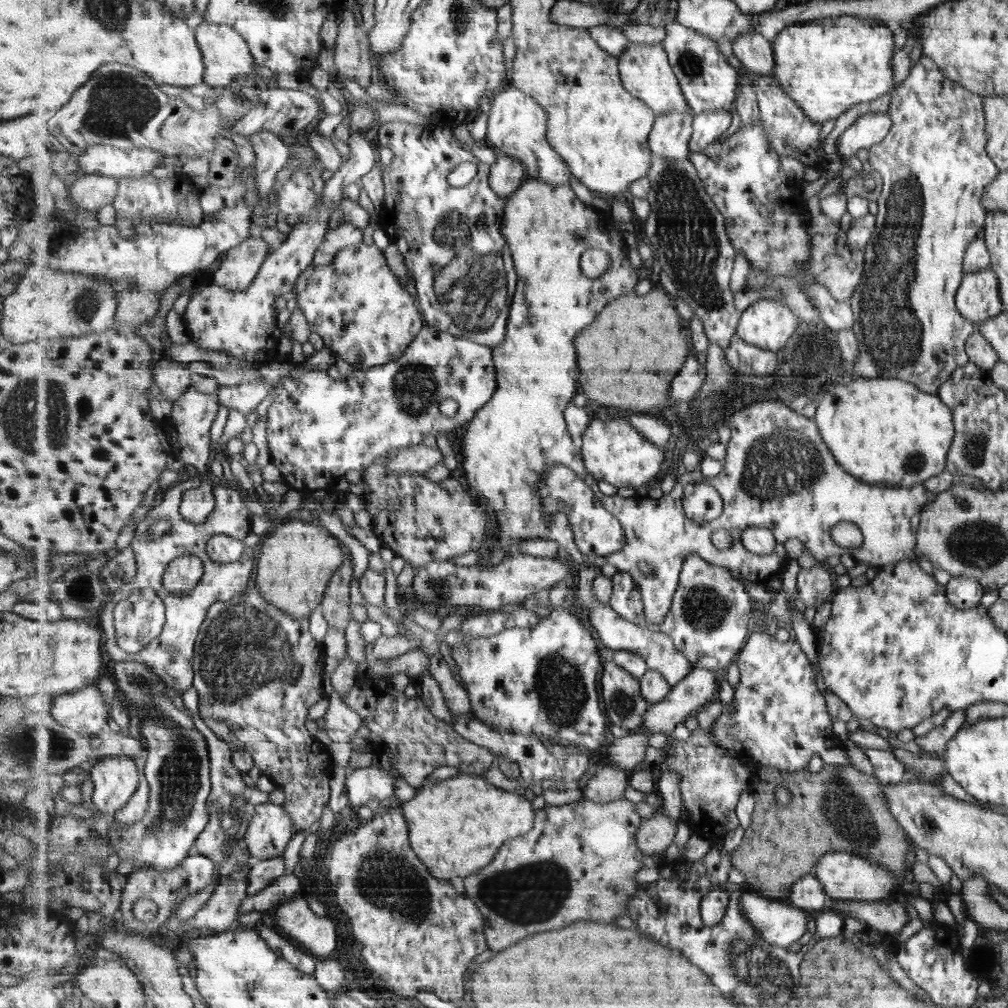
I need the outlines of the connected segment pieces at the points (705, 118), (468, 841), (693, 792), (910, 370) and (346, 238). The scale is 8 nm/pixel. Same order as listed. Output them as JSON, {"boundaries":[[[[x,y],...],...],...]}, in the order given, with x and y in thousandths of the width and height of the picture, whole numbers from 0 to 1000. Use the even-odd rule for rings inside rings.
{"boundaries":[[[[707,109],[688,114],[688,136],[684,147],[687,152],[697,151],[723,127],[725,127],[724,110]]],[[[454,768],[452,771],[422,777],[398,802],[405,816],[407,836],[414,843],[414,849],[426,859],[427,867],[443,874],[453,870],[460,873],[477,864],[503,835],[524,827],[532,818],[533,805],[529,802],[526,788],[499,784],[480,770],[467,768]]],[[[694,721],[685,725],[679,736],[665,733],[660,743],[661,756],[651,760],[652,770],[660,766],[672,766],[676,772],[676,786],[679,800],[683,805],[686,825],[695,827],[703,836],[717,834],[725,823],[731,823],[734,813],[730,808],[735,788],[741,786],[748,764],[741,762],[740,756],[721,745],[701,730]]],[[[913,54],[911,61],[902,68],[902,71],[890,86],[886,86],[882,92],[882,107],[880,107],[880,116],[884,118],[884,126],[880,134],[872,143],[862,148],[862,159],[865,169],[870,169],[874,175],[874,190],[871,196],[870,226],[866,235],[859,244],[857,256],[857,274],[854,275],[854,282],[850,285],[844,302],[848,310],[848,322],[846,327],[849,329],[852,343],[852,357],[849,357],[847,367],[845,367],[846,376],[891,376],[894,378],[906,380],[912,388],[917,388],[922,392],[929,392],[934,381],[943,374],[948,366],[952,366],[960,359],[959,349],[956,343],[959,336],[967,329],[964,321],[953,314],[952,309],[948,307],[948,288],[955,278],[956,265],[955,256],[957,247],[960,246],[961,239],[964,239],[969,229],[975,224],[977,210],[976,204],[973,203],[973,196],[976,188],[980,183],[987,179],[988,173],[992,170],[988,162],[981,157],[977,151],[976,144],[979,143],[978,133],[975,133],[975,109],[971,94],[967,95],[964,90],[957,89],[951,85],[929,65],[925,59]]],[[[338,220],[335,225],[326,228],[323,232],[322,238],[313,251],[312,262],[314,264],[326,263],[338,247],[359,240],[360,228],[358,226],[346,220]]]]}

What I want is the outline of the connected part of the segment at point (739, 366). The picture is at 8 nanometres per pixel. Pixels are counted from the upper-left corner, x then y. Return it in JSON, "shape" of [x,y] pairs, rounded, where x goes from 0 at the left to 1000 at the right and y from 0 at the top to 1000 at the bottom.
{"shape":[[[732,333],[719,349],[723,362],[736,371],[757,374],[767,371],[773,361],[773,353],[769,349],[742,341]]]}

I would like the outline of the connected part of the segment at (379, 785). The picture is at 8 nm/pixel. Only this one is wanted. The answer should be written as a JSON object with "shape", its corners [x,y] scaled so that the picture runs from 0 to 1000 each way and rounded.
{"shape":[[[370,759],[346,766],[344,786],[346,786],[348,800],[358,801],[368,794],[375,794],[382,801],[390,797],[392,765],[397,768],[394,762],[381,764],[377,760]]]}

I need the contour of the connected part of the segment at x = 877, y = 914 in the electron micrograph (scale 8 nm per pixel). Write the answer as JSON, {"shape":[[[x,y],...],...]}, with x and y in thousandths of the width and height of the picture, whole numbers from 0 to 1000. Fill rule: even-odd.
{"shape":[[[894,890],[882,897],[881,895],[870,894],[856,894],[856,893],[828,893],[823,891],[822,900],[820,903],[832,903],[838,909],[850,910],[856,915],[860,916],[866,922],[874,924],[875,926],[884,928],[891,926],[900,914],[902,914],[902,908],[900,908],[900,900],[894,896]]]}

